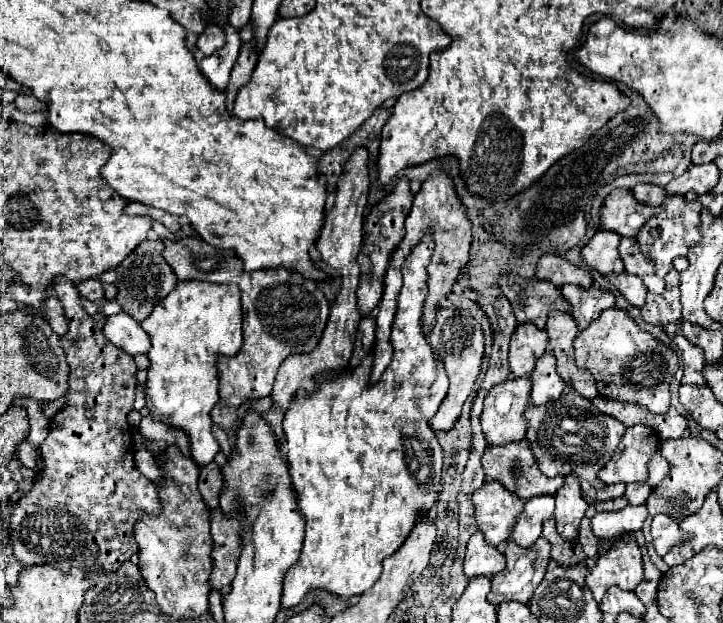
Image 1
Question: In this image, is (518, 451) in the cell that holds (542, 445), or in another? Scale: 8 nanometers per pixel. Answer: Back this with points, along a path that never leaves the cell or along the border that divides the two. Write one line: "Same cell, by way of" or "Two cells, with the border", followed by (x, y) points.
Two cells, with the border (526, 439), (530, 442), (541, 472), (549, 478), (564, 477)

